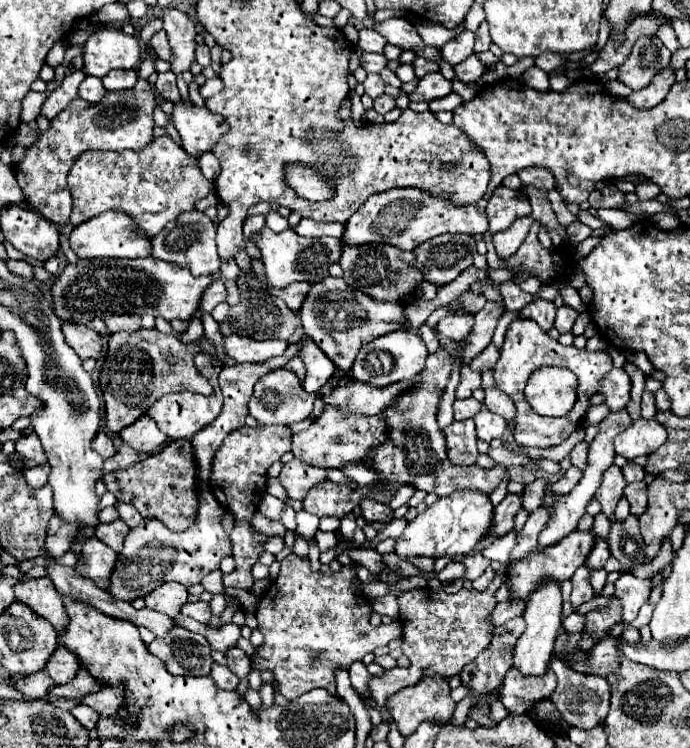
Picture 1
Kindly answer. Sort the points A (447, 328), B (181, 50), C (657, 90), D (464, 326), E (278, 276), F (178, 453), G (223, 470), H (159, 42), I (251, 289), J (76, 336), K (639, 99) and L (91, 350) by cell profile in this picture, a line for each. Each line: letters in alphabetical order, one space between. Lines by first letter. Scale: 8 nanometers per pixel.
A D
B
C K
E
F
G
H
I
J L

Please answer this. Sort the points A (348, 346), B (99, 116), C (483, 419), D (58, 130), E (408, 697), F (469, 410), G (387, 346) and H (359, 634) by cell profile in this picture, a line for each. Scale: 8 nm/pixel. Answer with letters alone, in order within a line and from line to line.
A
B D
C
E
F
G
H

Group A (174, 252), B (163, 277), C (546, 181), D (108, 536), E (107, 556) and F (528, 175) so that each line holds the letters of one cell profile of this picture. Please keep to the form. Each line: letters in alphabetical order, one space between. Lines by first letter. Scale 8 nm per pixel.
A
B
C F
D
E

